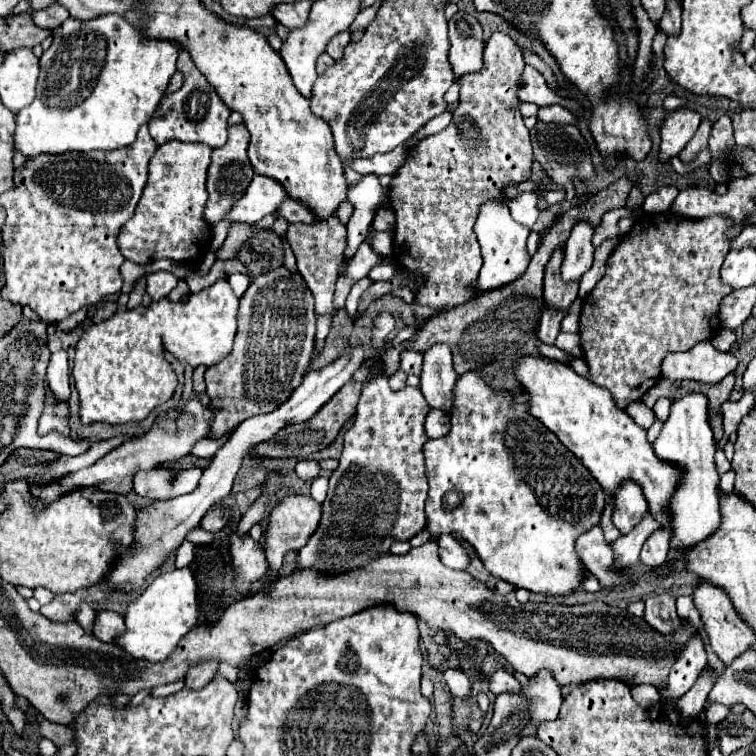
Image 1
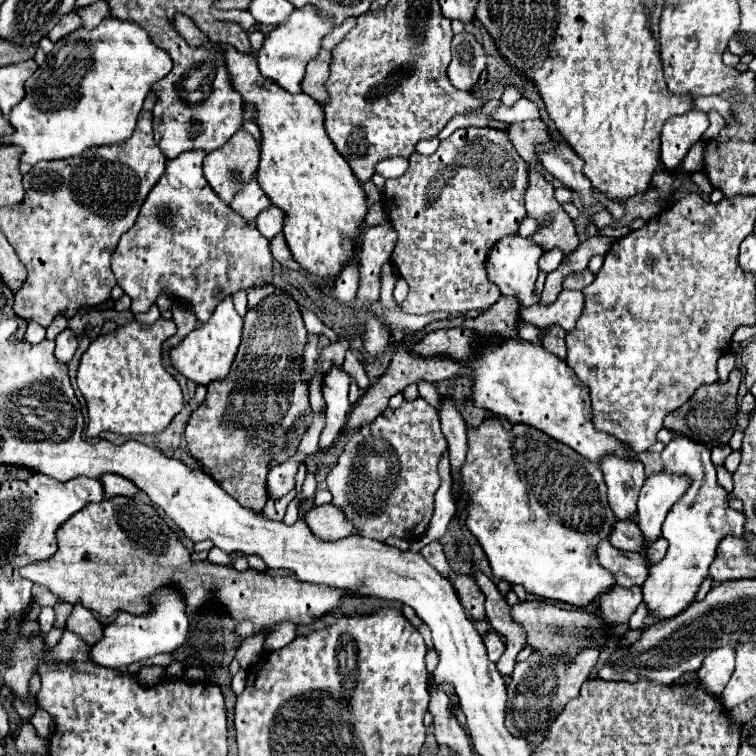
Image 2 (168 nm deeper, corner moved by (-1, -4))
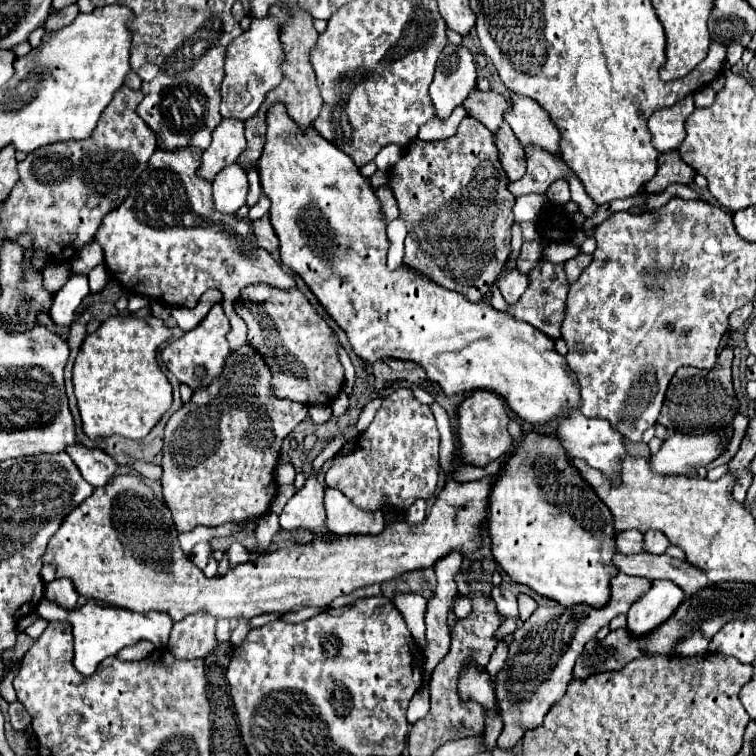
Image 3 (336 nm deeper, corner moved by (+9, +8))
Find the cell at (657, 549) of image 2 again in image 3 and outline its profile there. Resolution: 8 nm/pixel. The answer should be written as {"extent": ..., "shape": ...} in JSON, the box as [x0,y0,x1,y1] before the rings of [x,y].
{"extent":[645,530,669,554],"shape":[[[659,530],[645,532],[645,548],[651,554],[665,554],[667,546],[669,546],[669,540],[663,536],[663,532],[659,532]]]}

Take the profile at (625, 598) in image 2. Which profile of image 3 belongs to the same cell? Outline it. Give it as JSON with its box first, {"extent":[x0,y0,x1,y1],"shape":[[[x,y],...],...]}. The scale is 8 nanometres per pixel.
{"extent":[497,574,653,748],"shape":[[[617,574],[613,580],[611,580],[611,600],[605,608],[601,610],[595,610],[595,608],[589,608],[587,604],[583,606],[569,606],[569,608],[563,608],[563,606],[547,606],[547,608],[537,608],[533,612],[533,616],[521,626],[515,630],[515,642],[509,646],[509,656],[507,656],[507,664],[505,668],[501,670],[501,676],[497,678],[497,704],[501,708],[501,714],[503,714],[503,732],[497,740],[497,746],[505,748],[505,746],[515,746],[521,736],[525,734],[525,730],[531,730],[535,726],[539,726],[545,718],[545,714],[549,712],[551,704],[559,700],[561,694],[565,694],[565,688],[567,684],[573,680],[573,664],[577,660],[577,656],[583,652],[583,646],[595,638],[595,634],[603,628],[603,626],[609,626],[609,622],[619,616],[619,614],[627,614],[627,610],[631,608],[633,602],[637,602],[649,588],[651,588],[653,580],[649,578],[639,578],[639,576],[627,576],[627,574]]]}

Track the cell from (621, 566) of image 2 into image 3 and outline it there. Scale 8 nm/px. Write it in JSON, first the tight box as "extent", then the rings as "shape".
{"extent":[615,554,711,596],"shape":[[[619,554],[615,558],[615,566],[619,572],[633,574],[633,576],[645,576],[645,578],[665,578],[683,588],[685,596],[695,596],[697,592],[711,586],[705,572],[697,568],[695,564],[687,560],[677,560],[667,554],[655,556],[655,554],[637,554],[637,556],[625,556]]]}

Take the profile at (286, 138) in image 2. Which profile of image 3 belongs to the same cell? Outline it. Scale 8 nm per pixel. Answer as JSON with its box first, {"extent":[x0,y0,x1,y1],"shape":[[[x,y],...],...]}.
{"extent":[257,104,581,430],"shape":[[[275,104],[271,110],[269,110],[269,116],[267,116],[267,142],[265,142],[265,148],[263,148],[263,154],[261,154],[261,160],[257,162],[257,170],[259,170],[259,178],[261,178],[261,188],[265,192],[265,196],[271,200],[271,208],[269,208],[269,216],[271,216],[271,224],[275,228],[275,234],[279,238],[279,252],[281,252],[281,262],[285,266],[289,266],[291,270],[295,270],[307,284],[307,288],[315,294],[315,298],[319,300],[319,304],[327,310],[327,314],[339,324],[339,328],[347,334],[351,346],[353,346],[353,352],[365,360],[365,362],[377,362],[377,360],[383,360],[383,358],[395,358],[395,360],[409,360],[409,362],[415,362],[417,366],[421,366],[425,372],[427,372],[427,378],[431,382],[435,382],[445,394],[453,396],[453,394],[465,394],[465,392],[473,392],[473,390],[489,390],[489,392],[495,392],[495,394],[501,394],[501,398],[507,400],[507,406],[523,420],[523,422],[529,422],[533,426],[545,426],[547,430],[553,430],[555,428],[555,422],[557,418],[561,418],[565,414],[565,410],[569,408],[579,408],[579,402],[581,402],[581,396],[577,392],[577,378],[567,370],[565,366],[565,358],[555,350],[555,342],[549,340],[549,336],[545,336],[543,332],[537,332],[533,326],[521,322],[521,320],[515,320],[511,314],[507,312],[499,312],[495,310],[489,302],[469,302],[465,296],[453,292],[453,290],[447,290],[439,284],[435,284],[431,278],[427,278],[425,274],[413,270],[413,268],[407,268],[407,266],[399,266],[397,270],[389,270],[387,268],[387,250],[389,250],[389,238],[387,238],[387,232],[385,232],[385,214],[381,210],[381,204],[375,196],[375,190],[371,188],[369,180],[365,176],[361,176],[359,168],[355,166],[355,162],[345,154],[341,152],[339,148],[335,148],[331,142],[327,142],[321,134],[317,134],[313,128],[309,128],[309,132],[301,132],[301,128],[297,128],[289,118],[287,118],[287,112],[285,112],[285,106],[283,104]]]}

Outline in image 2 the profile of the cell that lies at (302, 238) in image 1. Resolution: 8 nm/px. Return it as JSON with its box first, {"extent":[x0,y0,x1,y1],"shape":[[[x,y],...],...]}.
{"extent":[271,234,303,272],"shape":[[[277,234],[277,236],[271,240],[271,252],[273,252],[273,258],[275,258],[279,264],[283,264],[283,266],[287,266],[287,268],[291,268],[291,270],[303,272],[303,268],[293,260],[293,254],[291,254],[291,250],[289,250],[289,246],[287,246],[283,234]]]}

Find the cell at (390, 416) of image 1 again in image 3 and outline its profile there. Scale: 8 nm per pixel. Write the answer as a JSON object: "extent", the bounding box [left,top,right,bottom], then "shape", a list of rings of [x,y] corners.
{"extent":[325,388,439,510],"shape":[[[399,388],[383,400],[381,408],[375,414],[375,420],[357,438],[355,452],[349,456],[343,456],[343,454],[335,456],[331,468],[327,470],[325,482],[327,482],[327,486],[339,488],[353,504],[357,504],[361,508],[379,510],[389,504],[399,510],[407,510],[417,498],[427,500],[435,492],[437,472],[439,472],[439,432],[437,432],[433,412],[429,406],[421,404],[413,396],[413,390]]]}

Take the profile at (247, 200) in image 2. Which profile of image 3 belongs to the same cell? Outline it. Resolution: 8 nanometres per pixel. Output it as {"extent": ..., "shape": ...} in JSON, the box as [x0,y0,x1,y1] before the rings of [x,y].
{"extent":[213,164,249,214],"shape":[[[239,164],[223,168],[223,172],[219,172],[217,178],[213,180],[215,208],[225,214],[237,212],[245,204],[247,190],[249,190],[247,172]]]}

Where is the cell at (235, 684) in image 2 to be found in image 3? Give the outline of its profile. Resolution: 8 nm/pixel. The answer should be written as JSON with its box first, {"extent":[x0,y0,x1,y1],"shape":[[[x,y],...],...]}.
{"extent":[230,618,249,648],"shape":[[[244,618],[239,619],[236,629],[231,634],[230,646],[232,648],[237,648],[237,646],[240,646],[243,640],[246,638],[249,631],[249,621]]]}

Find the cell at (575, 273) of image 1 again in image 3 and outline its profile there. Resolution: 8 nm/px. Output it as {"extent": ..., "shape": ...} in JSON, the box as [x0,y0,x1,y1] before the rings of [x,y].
{"extent":[505,92,557,154],"shape":[[[517,92],[511,94],[511,108],[505,112],[505,122],[523,144],[537,144],[543,150],[557,154],[557,128],[549,120],[547,112],[531,98]]]}

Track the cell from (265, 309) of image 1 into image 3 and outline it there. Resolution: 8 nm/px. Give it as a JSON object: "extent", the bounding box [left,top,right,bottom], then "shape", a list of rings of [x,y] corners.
{"extent":[161,344,307,532],"shape":[[[245,344],[245,348],[239,348],[227,358],[221,380],[215,380],[205,392],[193,392],[189,404],[183,404],[169,418],[163,438],[161,486],[165,504],[173,512],[177,532],[187,532],[195,526],[217,528],[227,522],[239,524],[243,520],[261,518],[271,510],[271,502],[277,496],[275,464],[279,460],[281,444],[297,422],[307,416],[307,406],[289,400],[273,400],[269,380],[269,368],[265,368],[261,356]]]}

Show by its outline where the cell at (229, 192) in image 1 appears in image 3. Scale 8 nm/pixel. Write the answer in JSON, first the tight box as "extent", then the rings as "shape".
{"extent":[199,118,245,182],"shape":[[[223,118],[223,122],[213,130],[211,146],[203,152],[199,176],[211,182],[225,166],[237,162],[237,156],[245,150],[245,146],[243,122]]]}

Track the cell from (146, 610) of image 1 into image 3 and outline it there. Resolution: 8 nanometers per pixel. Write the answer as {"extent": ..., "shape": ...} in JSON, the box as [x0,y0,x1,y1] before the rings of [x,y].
{"extent":[37,598,173,676],"shape":[[[43,598],[37,607],[37,612],[49,622],[53,620],[71,622],[73,638],[75,638],[73,666],[83,676],[91,676],[101,664],[101,660],[105,660],[107,656],[115,656],[121,648],[137,644],[139,640],[149,640],[157,648],[165,648],[169,642],[171,628],[173,628],[173,620],[165,614],[159,614],[159,612],[139,614],[139,612],[109,606],[97,600],[87,600],[87,604],[83,604],[79,610],[69,612],[59,607],[54,601]]]}

